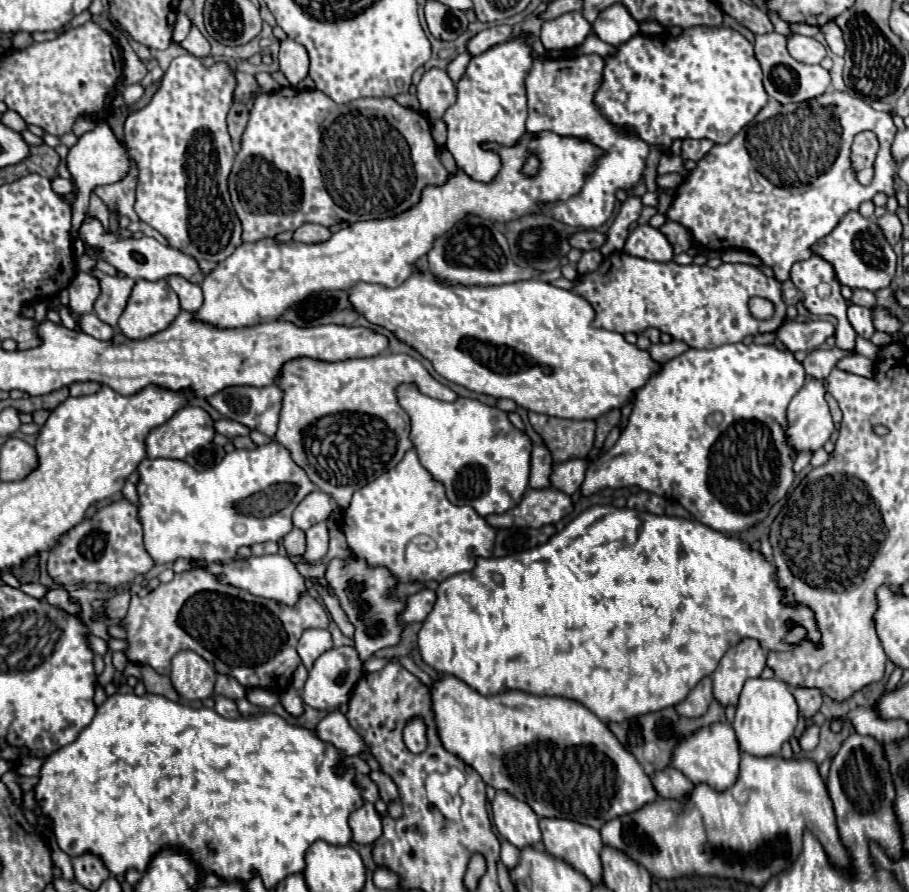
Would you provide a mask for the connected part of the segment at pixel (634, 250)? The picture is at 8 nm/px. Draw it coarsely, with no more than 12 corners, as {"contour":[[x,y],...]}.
{"contour":[[651,225],[635,227],[625,253],[649,261],[671,261],[673,247]]}

